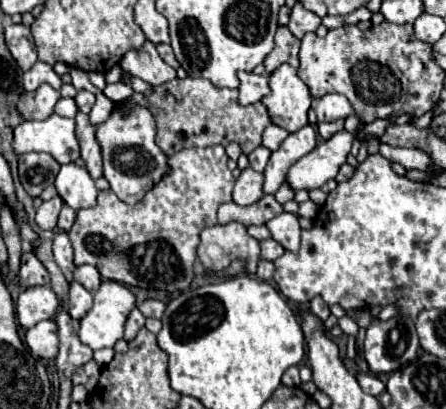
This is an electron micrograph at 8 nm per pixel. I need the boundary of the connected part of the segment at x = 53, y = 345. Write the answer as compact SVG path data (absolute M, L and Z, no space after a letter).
M43 321L31 327L25 335L25 343L29 345L31 353L39 359L55 359L59 351L59 337L55 321Z

